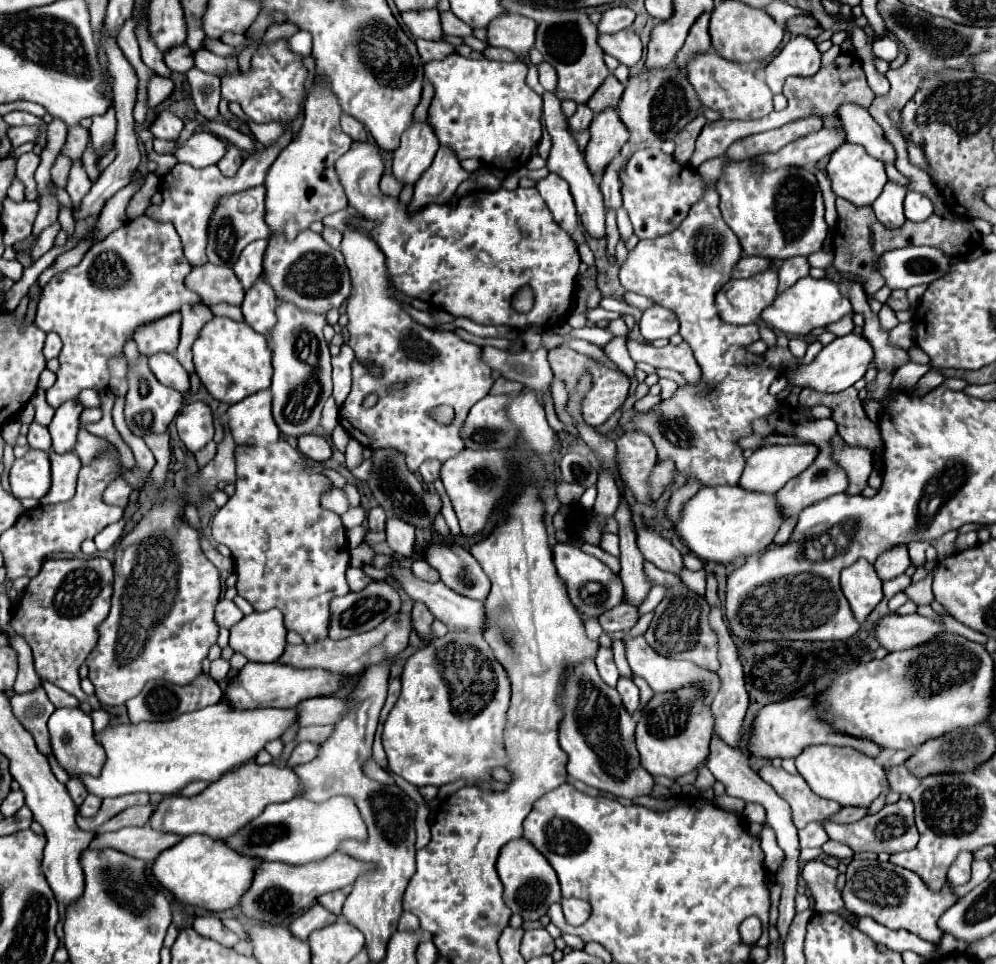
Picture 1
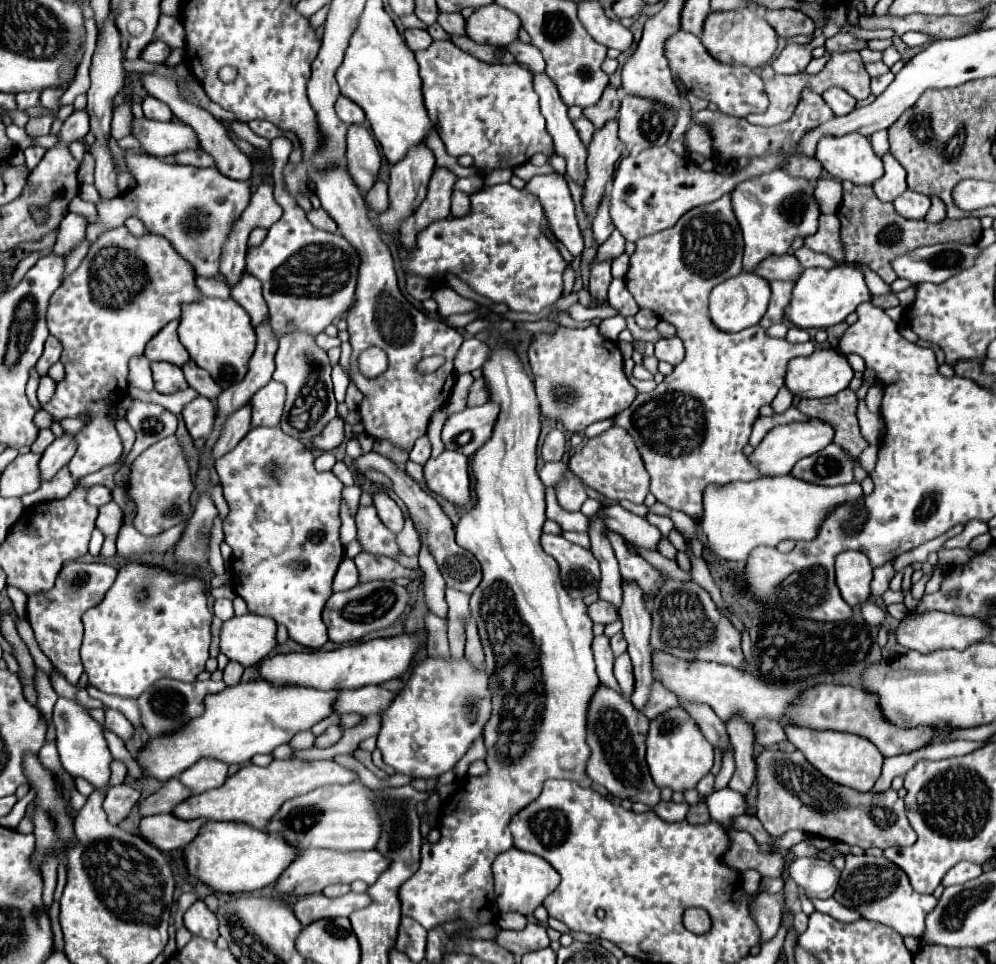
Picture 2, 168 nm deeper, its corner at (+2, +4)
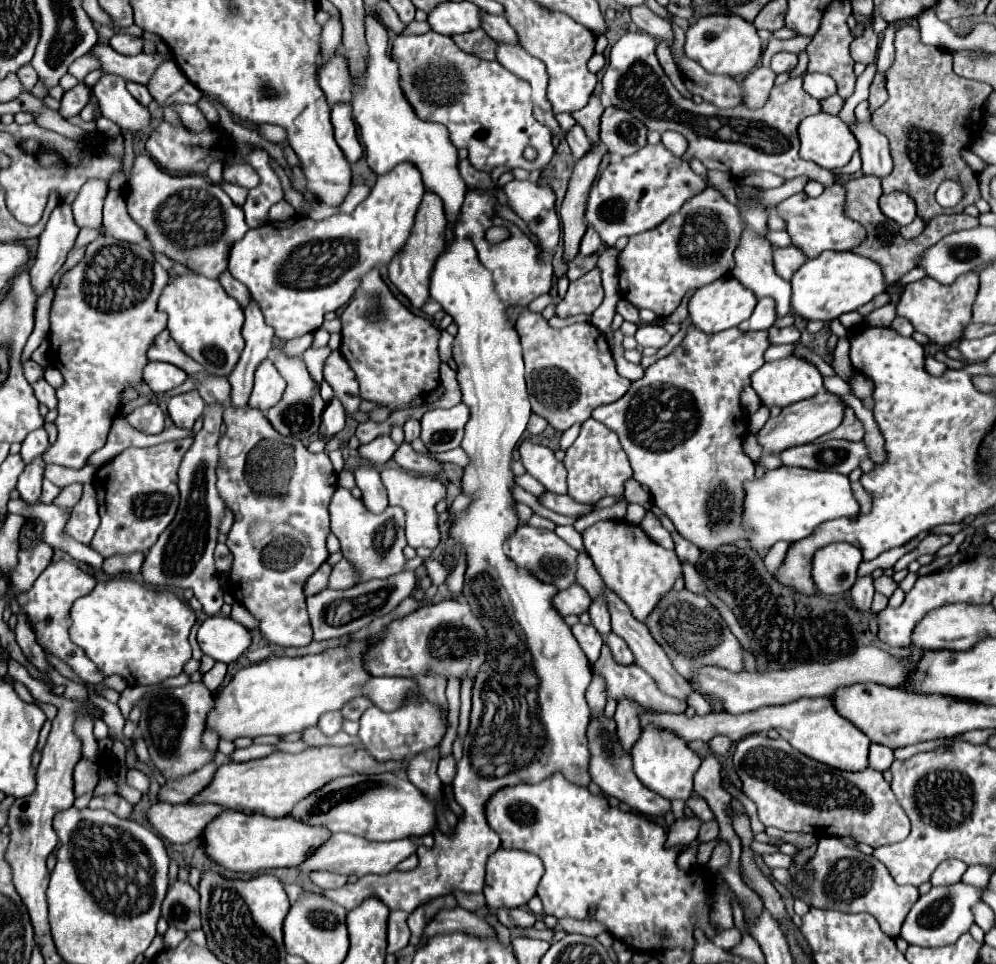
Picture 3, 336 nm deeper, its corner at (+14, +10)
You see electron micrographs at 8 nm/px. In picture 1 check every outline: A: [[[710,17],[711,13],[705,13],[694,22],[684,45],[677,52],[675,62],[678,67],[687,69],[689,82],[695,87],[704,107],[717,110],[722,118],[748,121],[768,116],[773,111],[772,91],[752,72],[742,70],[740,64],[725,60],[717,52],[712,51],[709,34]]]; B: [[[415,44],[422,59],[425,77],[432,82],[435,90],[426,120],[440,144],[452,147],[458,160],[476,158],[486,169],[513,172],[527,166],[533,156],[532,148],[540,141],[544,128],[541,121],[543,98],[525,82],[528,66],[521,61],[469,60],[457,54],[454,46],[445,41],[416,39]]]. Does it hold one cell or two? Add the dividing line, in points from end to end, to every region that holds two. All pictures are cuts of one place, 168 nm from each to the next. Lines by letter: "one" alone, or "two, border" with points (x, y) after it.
A: two, border (711, 51), (709, 50), (695, 56), (685, 67)
B: two, border (455, 53), (447, 55), (442, 59), (423, 63)

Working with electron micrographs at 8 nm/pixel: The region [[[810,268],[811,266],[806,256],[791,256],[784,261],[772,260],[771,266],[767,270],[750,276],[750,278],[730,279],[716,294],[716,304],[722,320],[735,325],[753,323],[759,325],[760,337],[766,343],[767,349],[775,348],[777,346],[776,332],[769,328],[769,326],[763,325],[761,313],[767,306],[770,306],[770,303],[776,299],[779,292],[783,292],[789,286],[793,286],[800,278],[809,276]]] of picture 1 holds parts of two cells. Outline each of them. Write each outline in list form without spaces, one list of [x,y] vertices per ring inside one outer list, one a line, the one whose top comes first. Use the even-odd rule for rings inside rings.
[[[791,256],[782,261],[780,268],[778,270],[779,292],[783,292],[789,286],[793,286],[797,280],[800,278],[805,278],[809,276],[810,264],[806,256]]]
[[[772,260],[771,266],[767,270],[763,270],[758,274],[744,279],[730,279],[721,290],[716,294],[716,304],[719,309],[719,314],[722,320],[727,321],[729,324],[746,325],[757,324],[759,325],[759,333],[761,340],[766,343],[767,349],[772,349],[777,346],[777,336],[769,326],[763,325],[761,322],[761,313],[770,303],[776,299],[779,294],[778,285],[778,270],[782,261]]]

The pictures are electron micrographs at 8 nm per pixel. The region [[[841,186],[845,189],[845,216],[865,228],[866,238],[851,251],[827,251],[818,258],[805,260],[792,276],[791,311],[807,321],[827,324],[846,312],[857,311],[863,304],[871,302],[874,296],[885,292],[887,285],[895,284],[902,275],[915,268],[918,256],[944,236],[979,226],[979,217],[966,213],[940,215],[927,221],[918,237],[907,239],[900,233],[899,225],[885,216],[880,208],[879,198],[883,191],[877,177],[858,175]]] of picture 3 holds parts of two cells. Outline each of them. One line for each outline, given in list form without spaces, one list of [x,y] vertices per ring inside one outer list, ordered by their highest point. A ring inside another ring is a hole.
[[[858,175],[841,184],[845,189],[844,213],[846,217],[860,223],[865,228],[866,238],[857,247],[851,248],[851,252],[873,260],[881,268],[883,279],[887,285],[895,284],[906,272],[915,268],[919,255],[925,252],[944,236],[962,229],[977,228],[979,217],[972,217],[966,213],[950,216],[940,215],[927,221],[924,231],[914,239],[907,239],[900,233],[900,227],[888,216],[885,216],[879,205],[879,198],[883,195],[881,181],[874,176]]]
[[[851,251],[822,252],[818,258],[807,259],[791,279],[791,311],[807,321],[827,324],[846,312],[857,311],[887,287],[881,268],[873,260]]]

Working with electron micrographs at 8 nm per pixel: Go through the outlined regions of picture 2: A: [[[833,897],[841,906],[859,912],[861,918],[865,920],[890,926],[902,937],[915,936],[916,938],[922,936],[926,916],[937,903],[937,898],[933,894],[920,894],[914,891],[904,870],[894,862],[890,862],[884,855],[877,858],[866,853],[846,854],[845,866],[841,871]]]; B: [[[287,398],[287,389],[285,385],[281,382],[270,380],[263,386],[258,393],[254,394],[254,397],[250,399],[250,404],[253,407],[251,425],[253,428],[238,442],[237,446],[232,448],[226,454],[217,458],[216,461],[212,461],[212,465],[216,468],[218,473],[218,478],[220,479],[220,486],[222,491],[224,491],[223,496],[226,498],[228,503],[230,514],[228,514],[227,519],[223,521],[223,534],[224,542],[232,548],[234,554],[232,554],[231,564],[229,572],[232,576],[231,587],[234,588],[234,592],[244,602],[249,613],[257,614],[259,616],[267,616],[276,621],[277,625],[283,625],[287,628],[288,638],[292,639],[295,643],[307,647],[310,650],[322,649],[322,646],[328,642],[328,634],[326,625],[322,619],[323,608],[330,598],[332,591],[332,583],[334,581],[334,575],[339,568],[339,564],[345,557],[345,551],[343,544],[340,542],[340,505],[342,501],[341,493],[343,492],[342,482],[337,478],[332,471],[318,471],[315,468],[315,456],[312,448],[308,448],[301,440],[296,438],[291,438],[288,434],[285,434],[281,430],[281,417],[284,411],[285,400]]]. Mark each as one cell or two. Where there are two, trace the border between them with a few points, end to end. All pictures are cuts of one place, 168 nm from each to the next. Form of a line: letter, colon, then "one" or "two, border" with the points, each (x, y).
A: one
B: two, border (280, 425), (266, 426), (253, 427)

